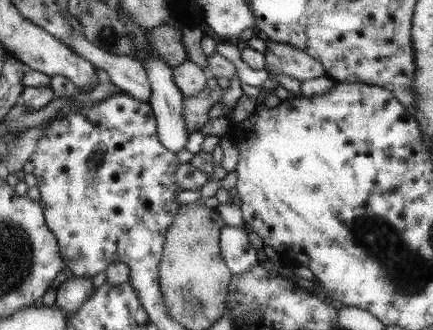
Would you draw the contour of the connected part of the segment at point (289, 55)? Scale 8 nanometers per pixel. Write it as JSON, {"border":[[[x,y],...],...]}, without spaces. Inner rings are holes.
{"border":[[[266,41],[266,68],[271,75],[286,74],[298,79],[301,83],[306,80],[326,76],[323,66],[308,53],[278,41]]]}

